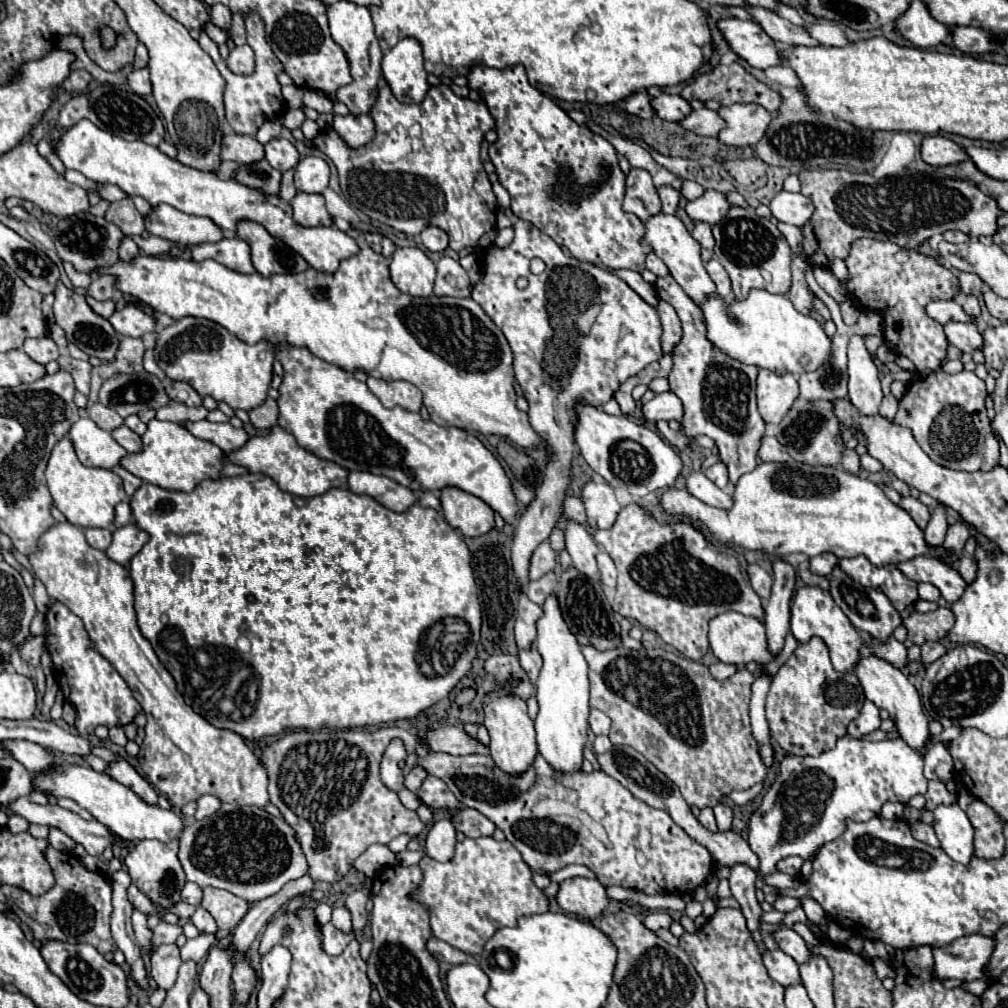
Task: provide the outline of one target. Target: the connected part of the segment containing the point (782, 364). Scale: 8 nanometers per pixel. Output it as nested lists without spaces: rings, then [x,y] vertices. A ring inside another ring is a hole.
[[[752,290],[746,300],[726,302],[722,298],[710,298],[702,304],[708,340],[726,352],[728,356],[768,368],[774,374],[800,376],[810,370],[818,370],[822,362],[832,358],[832,338],[826,336],[822,324],[812,314],[798,312],[786,296],[770,294],[766,290]]]

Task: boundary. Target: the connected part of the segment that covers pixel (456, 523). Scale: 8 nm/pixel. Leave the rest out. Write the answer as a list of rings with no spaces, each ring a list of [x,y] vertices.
[[[444,488],[440,500],[446,522],[464,538],[476,538],[494,530],[494,510],[478,496],[458,488]]]

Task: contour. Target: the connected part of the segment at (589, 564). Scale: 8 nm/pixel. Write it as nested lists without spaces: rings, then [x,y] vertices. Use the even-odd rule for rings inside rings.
[[[568,518],[566,528],[564,528],[564,538],[566,538],[566,550],[572,556],[572,564],[582,574],[596,578],[598,576],[596,554],[598,554],[600,548],[592,540],[590,532],[586,530],[586,526],[582,526],[580,522]]]

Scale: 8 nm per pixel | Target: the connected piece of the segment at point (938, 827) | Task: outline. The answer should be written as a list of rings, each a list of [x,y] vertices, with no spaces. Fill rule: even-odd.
[[[958,804],[938,806],[934,810],[934,830],[936,830],[936,836],[940,840],[942,850],[954,862],[960,862],[966,866],[966,862],[970,862],[970,858],[974,856],[974,828],[970,826],[970,818],[966,818],[966,812]]]

